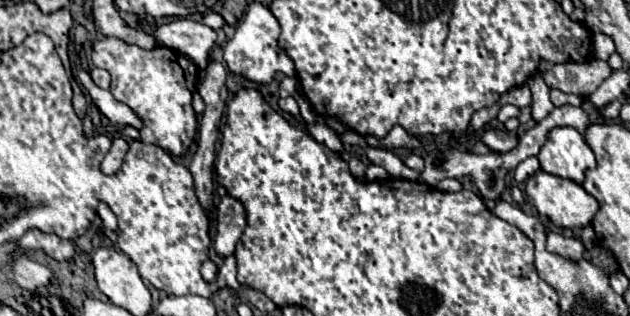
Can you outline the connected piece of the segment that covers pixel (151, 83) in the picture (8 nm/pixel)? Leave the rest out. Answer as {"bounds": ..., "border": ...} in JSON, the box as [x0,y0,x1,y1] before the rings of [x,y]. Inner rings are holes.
{"bounds":[92,37,198,155],"border":[[[104,37],[92,45],[92,63],[94,67],[106,69],[112,77],[110,93],[116,101],[128,105],[142,121],[144,129],[140,139],[144,143],[158,145],[172,155],[184,155],[190,147],[192,135],[186,135],[188,123],[196,127],[196,113],[192,111],[192,93],[196,91],[198,67],[164,45],[154,49],[140,49],[138,45],[120,41],[118,37]]]}

